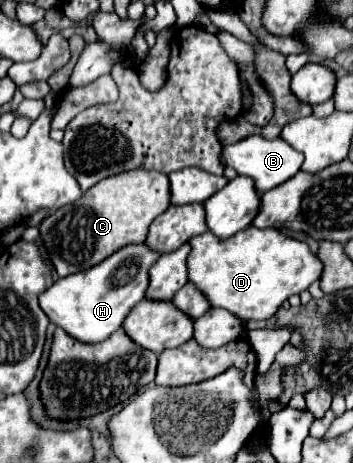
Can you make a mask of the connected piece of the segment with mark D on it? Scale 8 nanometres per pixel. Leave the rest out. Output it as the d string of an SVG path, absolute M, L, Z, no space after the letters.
M245 228L231 238L217 238L211 232L193 236L189 240L193 252L189 254L187 268L189 280L209 296L211 306L227 308L241 320L271 318L277 308L293 294L301 294L321 278L323 262L309 250L307 242L295 240L277 228Z

